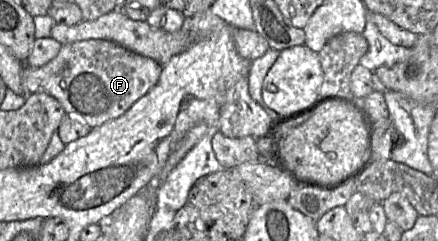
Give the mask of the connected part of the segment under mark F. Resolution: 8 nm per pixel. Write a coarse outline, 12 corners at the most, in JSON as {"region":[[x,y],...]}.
{"region":[[112,41],[25,65],[26,94],[94,128],[120,117],[163,65]]}

